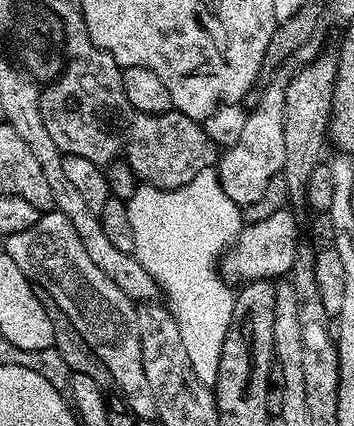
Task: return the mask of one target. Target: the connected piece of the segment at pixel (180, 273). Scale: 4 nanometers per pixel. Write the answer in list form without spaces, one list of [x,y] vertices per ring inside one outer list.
[[[214,169],[197,172],[197,176],[193,176],[193,180],[189,180],[189,184],[179,186],[175,190],[160,190],[159,187],[150,184],[140,185],[138,189],[136,189],[135,194],[126,201],[126,204],[127,211],[129,212],[129,224],[133,224],[135,258],[143,265],[147,272],[154,276],[155,281],[159,283],[160,291],[165,295],[166,305],[169,307],[171,315],[173,315],[179,325],[181,340],[185,340],[185,352],[189,352],[189,360],[191,361],[193,372],[206,386],[214,387],[215,381],[219,376],[219,365],[221,364],[221,344],[225,344],[225,332],[229,332],[229,324],[233,320],[233,304],[235,303],[236,296],[236,291],[234,289],[230,290],[230,288],[227,287],[228,279],[226,277],[223,277],[224,279],[219,278],[219,270],[221,274],[220,258],[224,251],[238,239],[239,231],[242,230],[245,225],[243,221],[243,211],[236,202],[229,200],[229,196],[225,196],[225,188],[221,188],[219,175]]]

